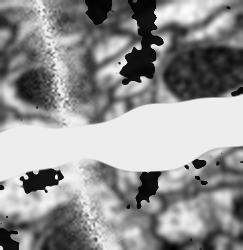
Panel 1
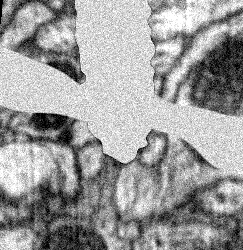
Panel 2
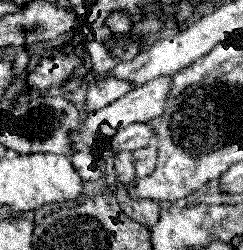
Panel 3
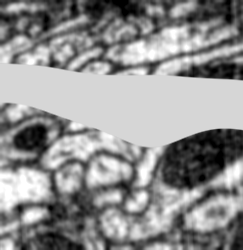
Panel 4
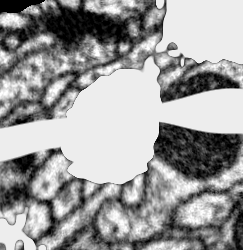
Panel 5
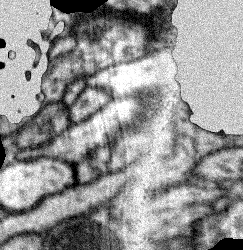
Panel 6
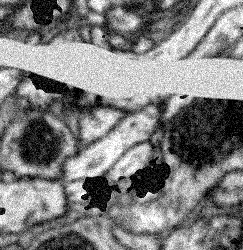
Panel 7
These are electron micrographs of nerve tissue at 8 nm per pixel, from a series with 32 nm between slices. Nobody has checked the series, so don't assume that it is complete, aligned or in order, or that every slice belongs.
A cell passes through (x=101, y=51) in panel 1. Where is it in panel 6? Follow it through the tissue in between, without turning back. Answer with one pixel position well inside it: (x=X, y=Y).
(x=91, y=100)

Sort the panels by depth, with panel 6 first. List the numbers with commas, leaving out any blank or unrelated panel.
6, 5, 4, 2, 7, 3, 1

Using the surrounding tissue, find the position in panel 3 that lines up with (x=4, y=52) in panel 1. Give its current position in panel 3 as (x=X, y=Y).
(x=0, y=93)

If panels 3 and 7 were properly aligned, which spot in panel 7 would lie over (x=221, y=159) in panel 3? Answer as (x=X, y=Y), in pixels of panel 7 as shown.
(x=220, y=169)

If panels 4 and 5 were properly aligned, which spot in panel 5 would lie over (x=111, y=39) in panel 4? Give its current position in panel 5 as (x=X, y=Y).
(x=86, y=62)

